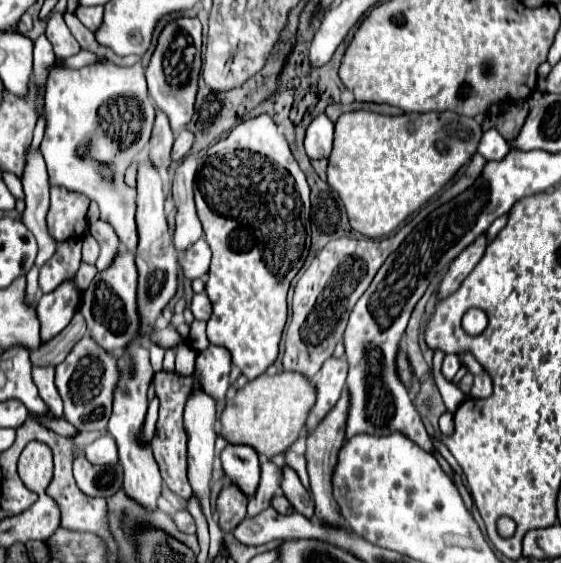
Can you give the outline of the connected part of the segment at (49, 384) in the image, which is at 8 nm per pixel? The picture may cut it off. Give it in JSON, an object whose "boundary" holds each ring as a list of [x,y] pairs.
{"boundary":[[[36,366],[36,388],[40,398],[46,402],[46,406],[50,406],[50,414],[54,414],[56,418],[62,416],[62,400],[56,392],[54,386],[54,368],[52,366]]]}

